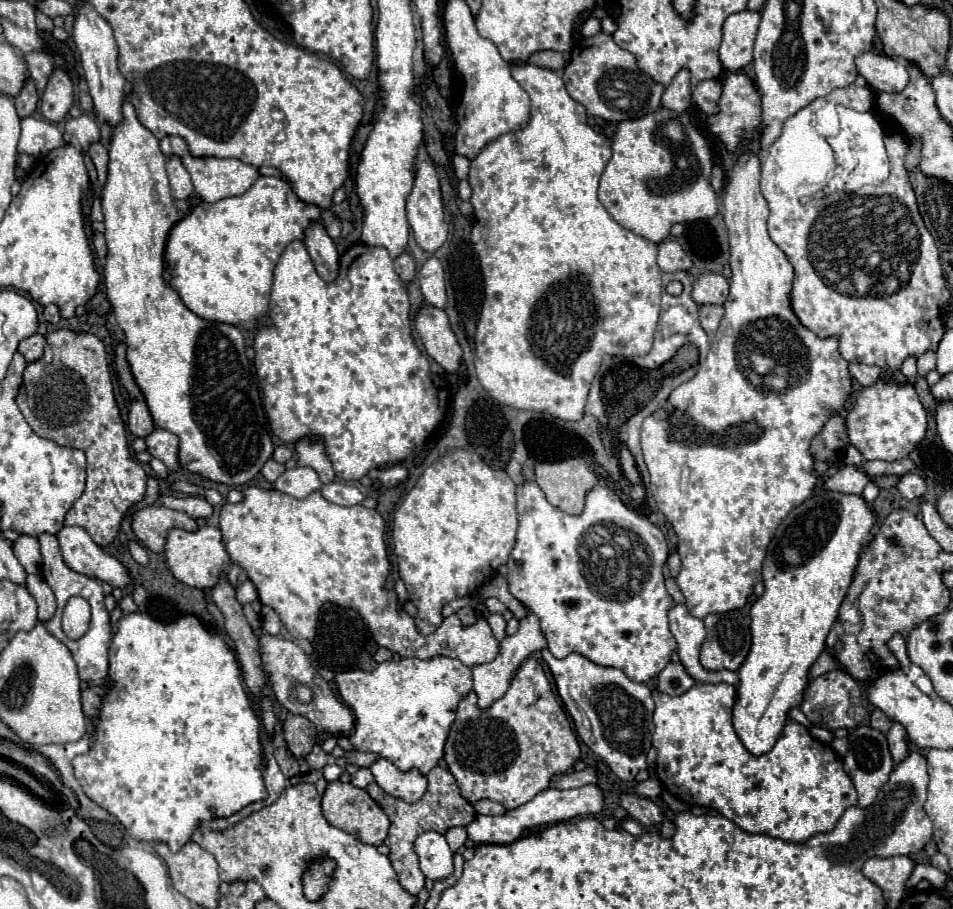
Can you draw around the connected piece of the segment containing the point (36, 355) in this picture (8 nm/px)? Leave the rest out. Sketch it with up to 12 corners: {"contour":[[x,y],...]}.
{"contour":[[34,333],[20,341],[18,351],[28,363],[44,353],[46,339]]}

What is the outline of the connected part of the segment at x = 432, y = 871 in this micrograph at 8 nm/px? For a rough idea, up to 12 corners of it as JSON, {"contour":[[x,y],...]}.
{"contour":[[426,831],[414,845],[420,869],[438,881],[448,877],[452,851],[444,835]]}

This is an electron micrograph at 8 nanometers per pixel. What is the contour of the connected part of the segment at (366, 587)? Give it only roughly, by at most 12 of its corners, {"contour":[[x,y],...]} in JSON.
{"contour":[[248,485],[230,561],[294,639],[324,603],[400,657],[498,655],[486,619],[422,635],[386,589],[376,509]]}

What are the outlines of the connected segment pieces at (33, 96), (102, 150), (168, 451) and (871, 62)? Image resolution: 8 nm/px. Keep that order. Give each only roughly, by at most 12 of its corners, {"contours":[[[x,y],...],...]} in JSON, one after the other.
{"contours":[[[28,77],[22,91],[14,97],[20,117],[32,115],[38,91]],[[100,141],[88,155],[96,167],[100,185],[106,181],[108,149]],[[166,429],[146,437],[148,453],[180,471],[178,437]],[[862,53],[856,67],[874,91],[900,93],[906,61]]]}

